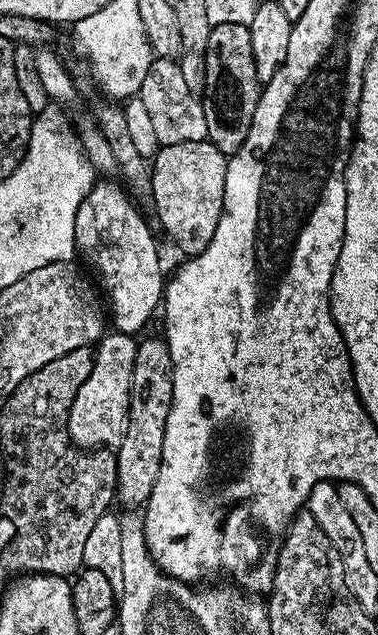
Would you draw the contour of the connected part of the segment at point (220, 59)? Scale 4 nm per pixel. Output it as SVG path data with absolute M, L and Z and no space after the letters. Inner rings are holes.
M223 23L211 28L208 35L208 51L206 52L206 86L200 95L204 107L204 120L208 122L206 140L211 141L220 152L227 155L240 151L244 139L248 137L248 127L252 127L252 115L256 115L256 107L262 91L263 86L256 75L256 63L252 59L250 26Z

